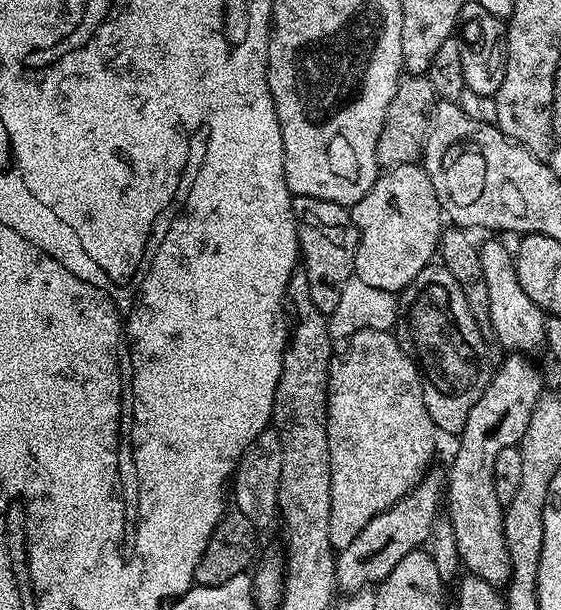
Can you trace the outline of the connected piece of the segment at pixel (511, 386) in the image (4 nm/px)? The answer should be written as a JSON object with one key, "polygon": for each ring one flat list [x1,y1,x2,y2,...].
{"polygon":[[511,354,492,371,491,381,485,386,485,394,477,398,477,406,469,410,469,418,465,418,465,426,458,433,459,445,455,448,455,457,451,460,451,469,446,469,447,487,445,489,445,516,451,521,453,534,457,538,457,550,462,567,472,576,479,576,485,582,496,586,506,585,511,576,509,566,509,550,505,546,503,533,503,505,497,498,495,489,495,463,497,454,503,448,514,448,525,434,525,426,529,426,529,414,533,414,533,406,537,406,540,396,545,391,543,376,526,360,526,355]]}

